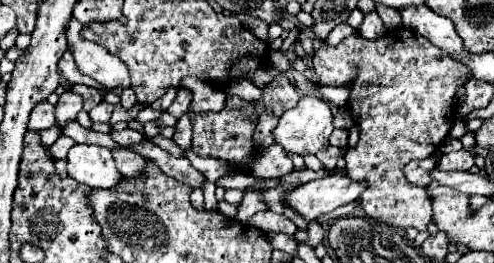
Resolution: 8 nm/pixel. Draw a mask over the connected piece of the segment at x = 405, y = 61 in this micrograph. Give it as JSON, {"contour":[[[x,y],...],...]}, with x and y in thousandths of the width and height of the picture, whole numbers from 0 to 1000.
{"contour":[[[818,103],[794,110],[761,156],[737,148],[725,125],[692,148],[692,163],[684,163],[680,179],[664,171],[660,156],[648,156],[648,179],[636,194],[632,217],[632,255],[640,270],[644,316],[696,331],[709,354],[704,422],[717,468],[729,483],[729,536],[717,567],[700,574],[696,605],[700,605],[700,665],[713,688],[745,696],[725,764],[733,802],[745,825],[773,840],[806,878],[822,878],[826,863],[862,878],[874,817],[870,749],[862,749],[862,719],[850,719],[822,688],[814,635],[830,605],[870,597],[887,567],[895,529],[911,506],[923,407],[919,392],[923,331],[951,293],[951,270],[943,270],[935,240],[911,224],[911,209],[895,202],[887,179],[854,148],[854,133],[838,133],[838,118],[822,118]]]}

